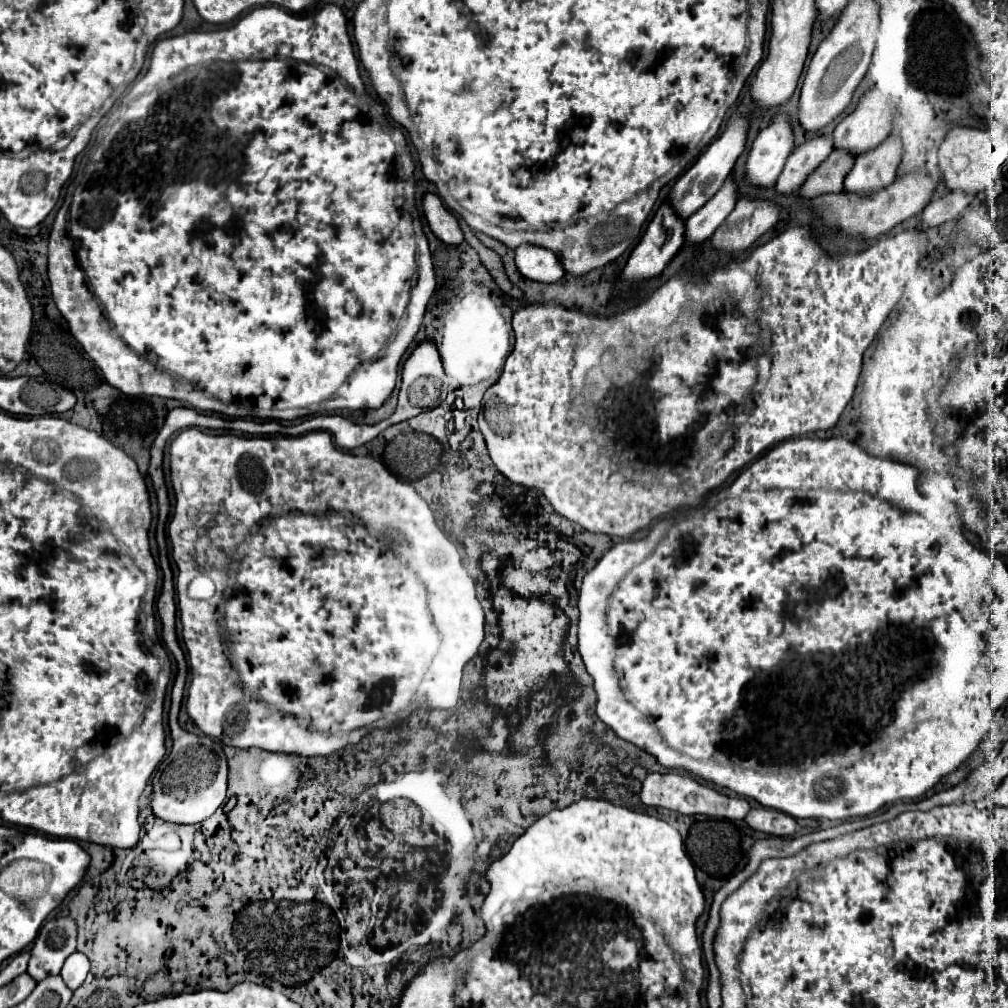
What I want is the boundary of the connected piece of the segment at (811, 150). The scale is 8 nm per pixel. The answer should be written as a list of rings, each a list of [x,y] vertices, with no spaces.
[[[815,135],[801,143],[787,159],[783,173],[777,179],[777,191],[779,193],[793,193],[797,191],[807,175],[827,159],[827,155],[833,151],[833,139],[831,135]]]

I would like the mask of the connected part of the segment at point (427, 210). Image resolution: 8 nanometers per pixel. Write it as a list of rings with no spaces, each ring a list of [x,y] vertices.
[[[435,193],[423,195],[421,205],[423,205],[423,215],[425,215],[431,231],[435,233],[435,237],[439,237],[447,245],[459,245],[463,241],[463,233],[459,229],[457,219],[445,209],[439,195],[435,195]]]

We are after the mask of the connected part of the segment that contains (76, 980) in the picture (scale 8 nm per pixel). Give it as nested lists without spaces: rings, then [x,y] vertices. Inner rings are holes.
[[[79,951],[71,953],[61,969],[61,977],[69,989],[77,989],[85,981],[87,973],[89,973],[89,959]]]

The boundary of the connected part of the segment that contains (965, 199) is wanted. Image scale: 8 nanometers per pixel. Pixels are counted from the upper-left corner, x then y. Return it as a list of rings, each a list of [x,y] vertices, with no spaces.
[[[947,193],[939,199],[933,199],[921,213],[921,227],[927,229],[951,219],[957,219],[971,201],[973,201],[973,195],[969,193]]]

